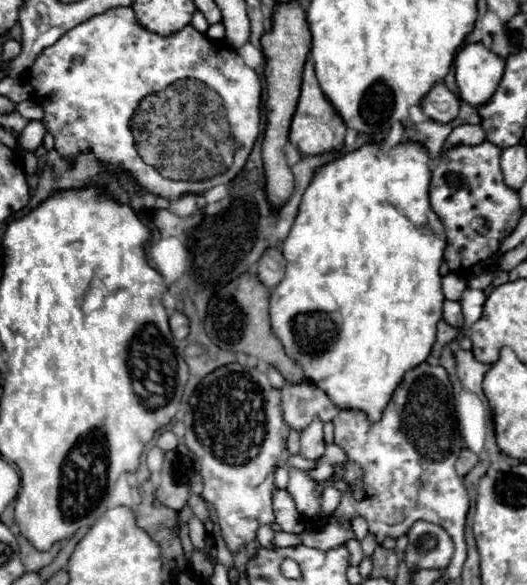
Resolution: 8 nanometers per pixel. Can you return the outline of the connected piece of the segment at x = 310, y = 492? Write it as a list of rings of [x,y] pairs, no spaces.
[[[290,468],[290,482],[288,482],[288,494],[294,498],[296,508],[302,516],[312,518],[320,510],[320,494],[316,494],[316,482],[308,478],[308,472]]]

